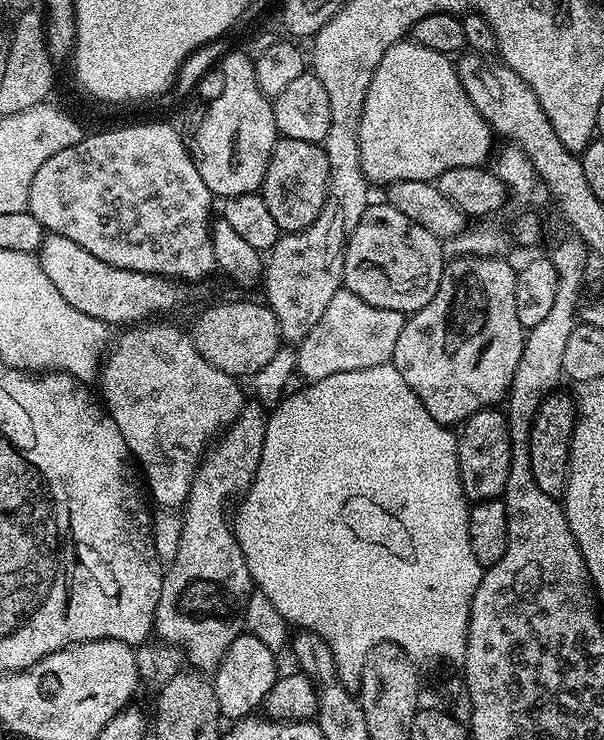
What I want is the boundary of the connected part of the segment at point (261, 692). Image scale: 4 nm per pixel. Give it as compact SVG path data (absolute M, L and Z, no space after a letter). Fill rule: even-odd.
M241 634L230 642L230 650L222 658L211 677L214 694L218 698L218 710L225 721L243 720L255 713L263 705L270 686L278 679L276 672L277 653L270 650L261 639L249 634Z

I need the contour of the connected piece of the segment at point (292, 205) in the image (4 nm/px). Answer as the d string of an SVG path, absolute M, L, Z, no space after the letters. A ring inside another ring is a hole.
M277 139L264 175L262 195L281 233L301 232L322 210L328 189L328 163L320 144Z

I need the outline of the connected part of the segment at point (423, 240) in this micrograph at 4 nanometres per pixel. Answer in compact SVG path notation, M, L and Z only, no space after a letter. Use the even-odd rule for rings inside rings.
M372 202L348 235L343 287L358 294L362 302L370 302L370 306L411 314L422 310L434 298L445 263L441 241L430 230L422 230L418 222L410 222L393 204Z

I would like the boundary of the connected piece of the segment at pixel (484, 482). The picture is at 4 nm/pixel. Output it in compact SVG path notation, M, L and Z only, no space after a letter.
M499 407L478 410L464 421L458 432L456 449L462 490L469 501L494 500L503 497L506 474L510 474L511 445L508 417Z

